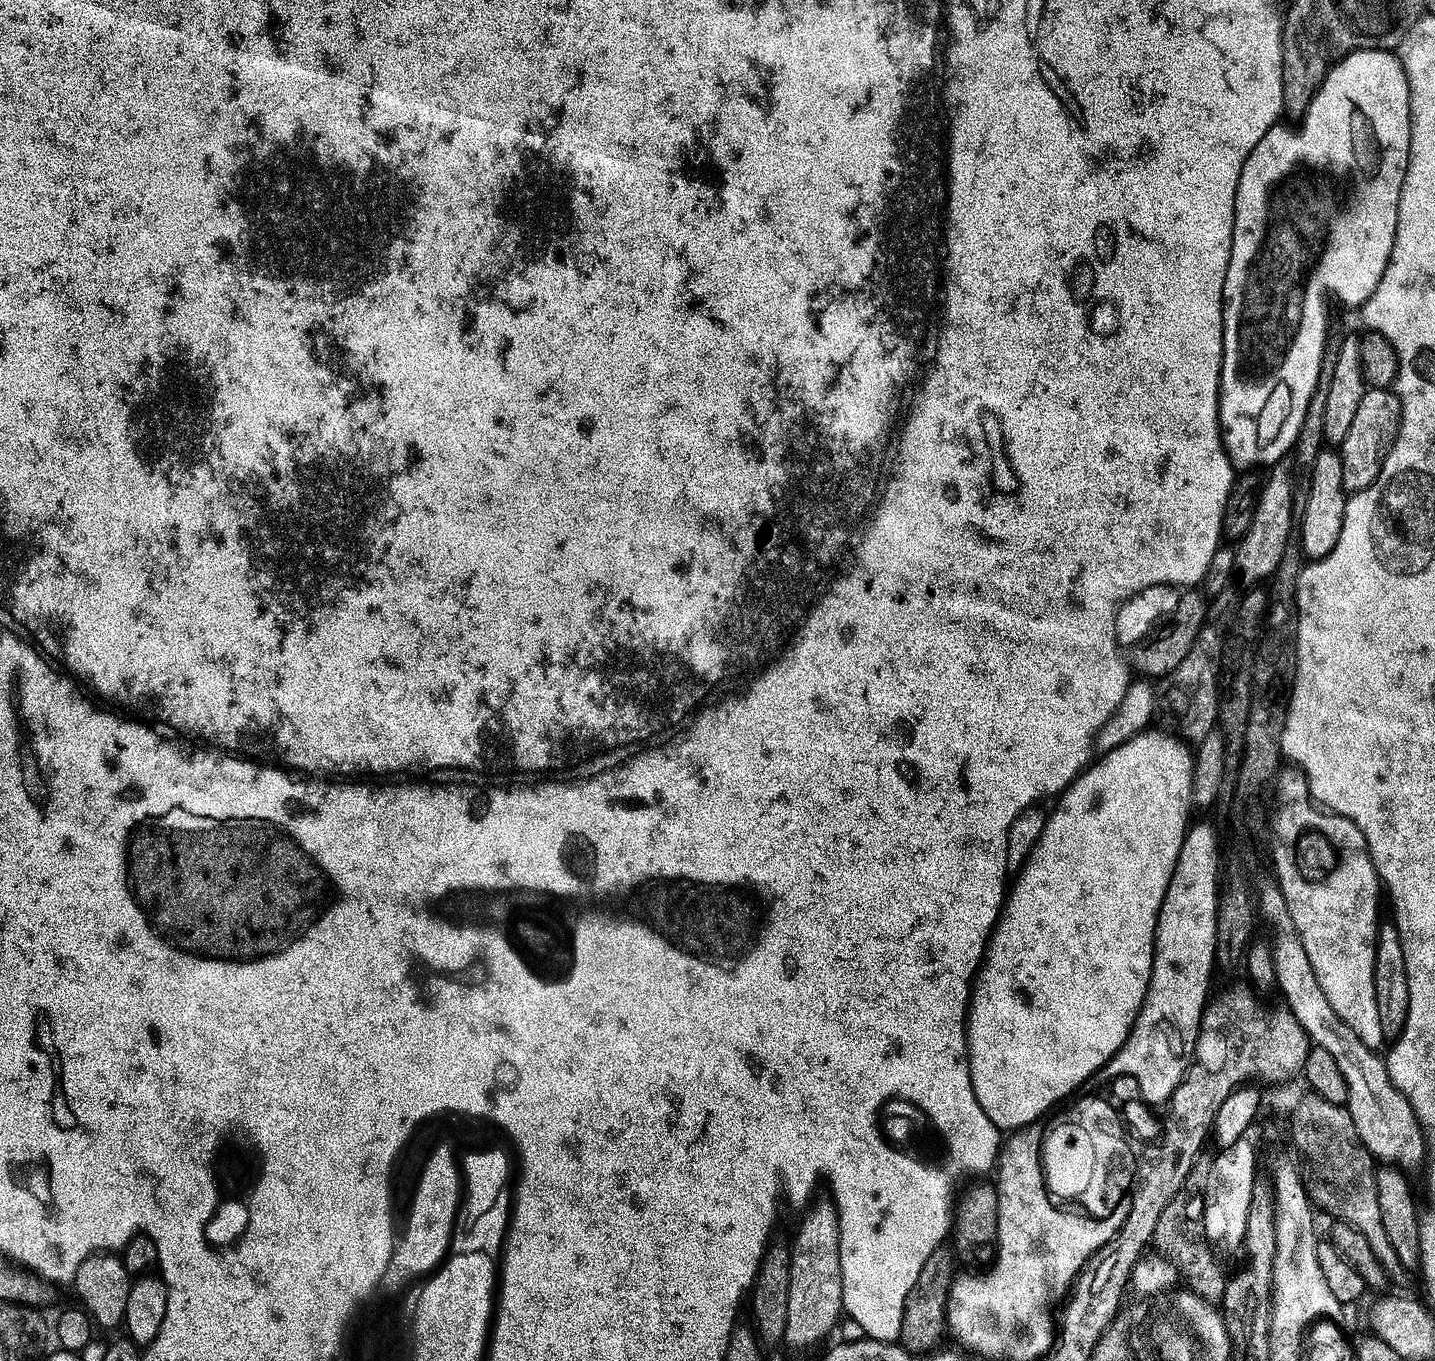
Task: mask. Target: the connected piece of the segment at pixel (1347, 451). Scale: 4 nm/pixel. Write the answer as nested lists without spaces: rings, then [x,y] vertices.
[[[1387,388],[1371,389],[1362,398],[1362,407],[1358,410],[1357,417],[1354,418],[1353,428],[1346,436],[1346,442],[1340,445],[1340,455],[1344,466],[1344,486],[1347,495],[1353,496],[1362,490],[1369,488],[1381,476],[1385,466],[1385,460],[1389,456],[1389,451],[1396,444],[1397,436],[1401,430],[1401,418],[1404,407],[1395,391]]]

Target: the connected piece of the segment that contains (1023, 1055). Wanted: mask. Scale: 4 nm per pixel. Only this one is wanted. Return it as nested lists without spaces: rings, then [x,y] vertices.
[[[1147,730],[1112,752],[1101,755],[1099,760],[1081,772],[1067,792],[1059,797],[1060,805],[1053,812],[1051,810],[1047,817],[1045,832],[1031,859],[1024,864],[1020,881],[1017,884],[1015,881],[1007,897],[1006,907],[997,923],[996,931],[988,941],[988,955],[984,957],[984,966],[976,977],[972,990],[972,1006],[968,1009],[968,1065],[972,1071],[972,1085],[978,1098],[978,1106],[982,1106],[990,1122],[994,1122],[994,1126],[1004,1134],[1019,1132],[1021,1128],[1031,1128],[1033,1124],[1041,1123],[1045,1119],[1043,1116],[1055,1104],[1062,1103],[1071,1092],[1078,1091],[1095,1072],[1103,1073],[1104,1068],[1118,1055],[1120,1048],[1128,1040],[1151,986],[1160,911],[1163,910],[1163,902],[1178,866],[1184,839],[1190,829],[1188,819],[1192,816],[1192,810],[1194,811],[1194,752],[1179,735],[1171,736],[1168,732]]]

